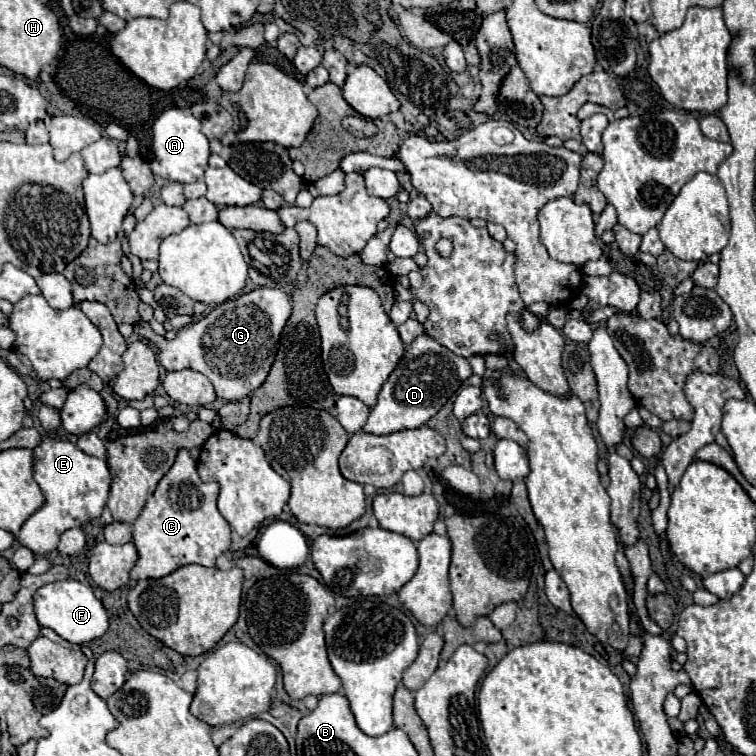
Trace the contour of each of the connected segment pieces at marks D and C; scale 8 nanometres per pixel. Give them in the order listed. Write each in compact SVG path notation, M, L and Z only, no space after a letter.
M430 335L416 337L388 381L382 385L382 391L378 395L376 407L372 407L370 417L366 421L364 431L372 435L388 435L394 431L404 429L416 429L424 423L428 423L430 417L434 417L442 405L462 387L462 383L472 375L472 367L468 359L458 357L448 347L434 341Z
M180 449L174 465L160 479L154 495L134 523L138 561L130 571L130 579L160 579L188 563L214 567L216 557L230 547L230 525L216 507L218 489L216 483L204 483L198 477L196 461L188 449Z

